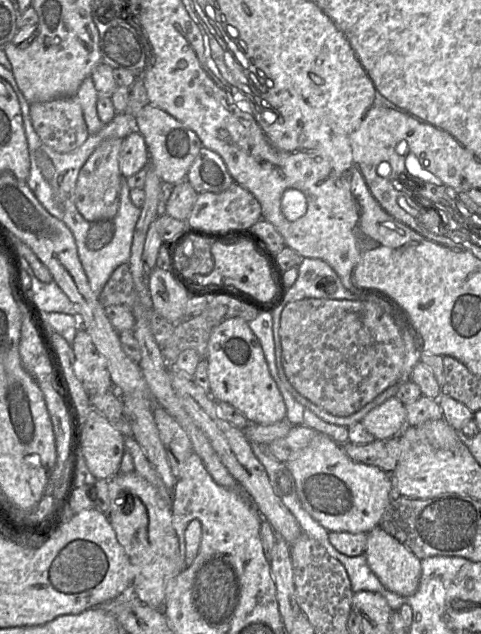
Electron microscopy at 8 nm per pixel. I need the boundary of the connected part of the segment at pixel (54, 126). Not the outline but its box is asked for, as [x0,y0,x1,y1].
[29,96,90,153]

